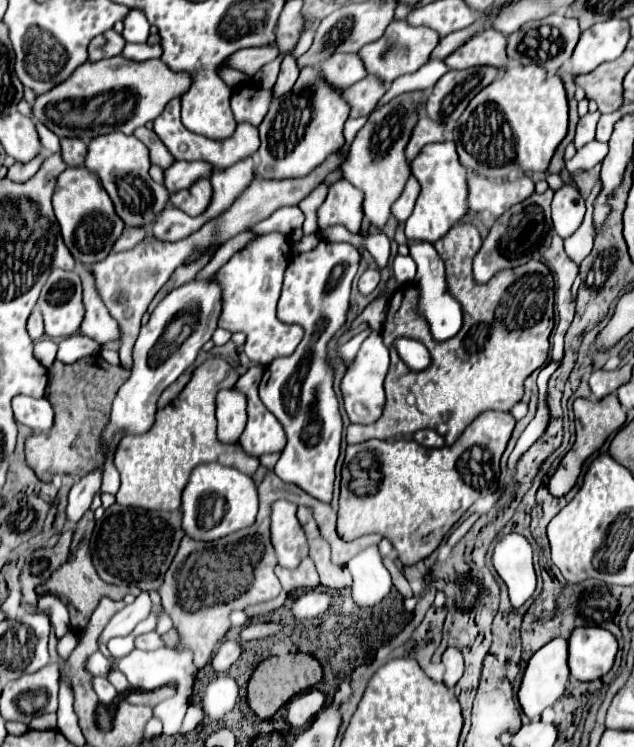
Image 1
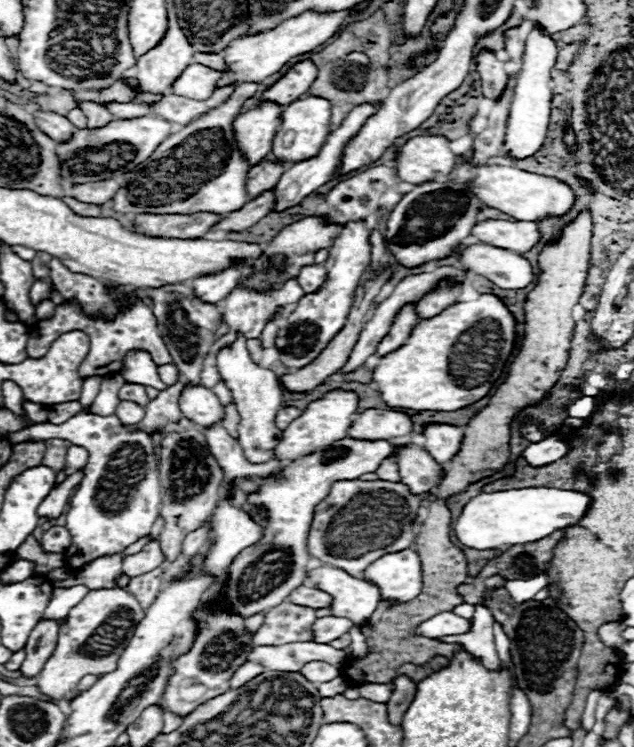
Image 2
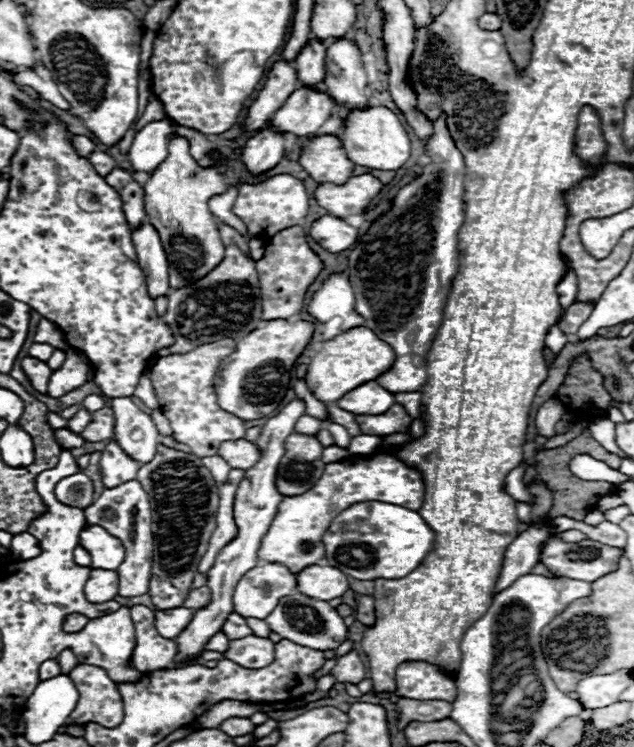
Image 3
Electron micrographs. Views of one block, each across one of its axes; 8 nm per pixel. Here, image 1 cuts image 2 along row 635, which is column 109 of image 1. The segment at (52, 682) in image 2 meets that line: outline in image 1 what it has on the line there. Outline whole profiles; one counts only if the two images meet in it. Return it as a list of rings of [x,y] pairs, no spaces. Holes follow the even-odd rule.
[[[118,56],[118,58],[110,58],[110,60],[100,60],[100,62],[84,62],[82,66],[78,66],[78,70],[74,70],[74,74],[68,80],[60,82],[46,94],[36,96],[36,102],[32,104],[32,114],[38,122],[42,122],[46,128],[50,128],[58,138],[80,138],[88,144],[92,138],[110,134],[118,128],[122,128],[122,132],[130,136],[136,128],[146,126],[148,122],[156,120],[164,112],[166,104],[172,98],[186,94],[186,90],[190,90],[190,86],[192,86],[190,72],[174,72],[162,60],[144,60],[144,62],[126,60],[124,62]]]

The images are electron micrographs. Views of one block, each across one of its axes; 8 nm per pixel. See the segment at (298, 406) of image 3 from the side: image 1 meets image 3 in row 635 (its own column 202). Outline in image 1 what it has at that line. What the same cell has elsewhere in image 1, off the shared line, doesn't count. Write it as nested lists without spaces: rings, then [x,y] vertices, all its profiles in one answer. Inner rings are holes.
[[[210,180],[196,182],[190,190],[180,190],[170,196],[170,202],[178,206],[188,216],[200,216],[206,212],[212,200],[212,184]]]

